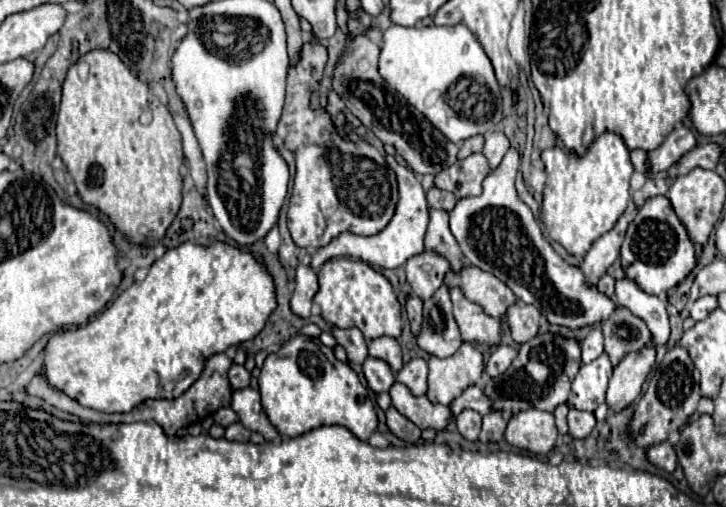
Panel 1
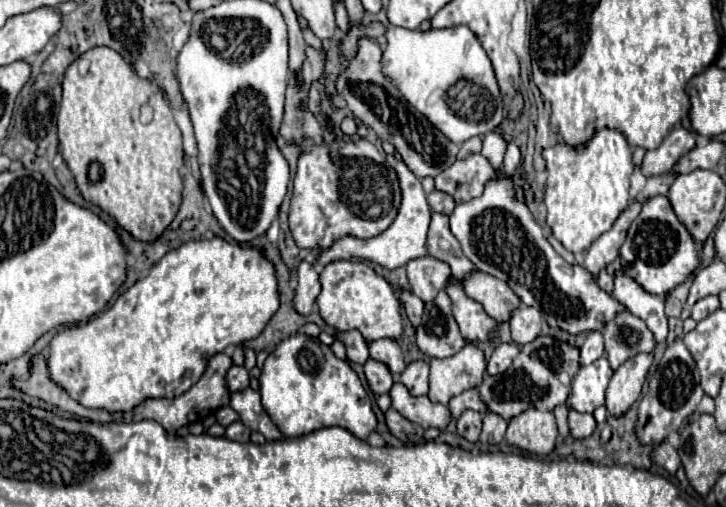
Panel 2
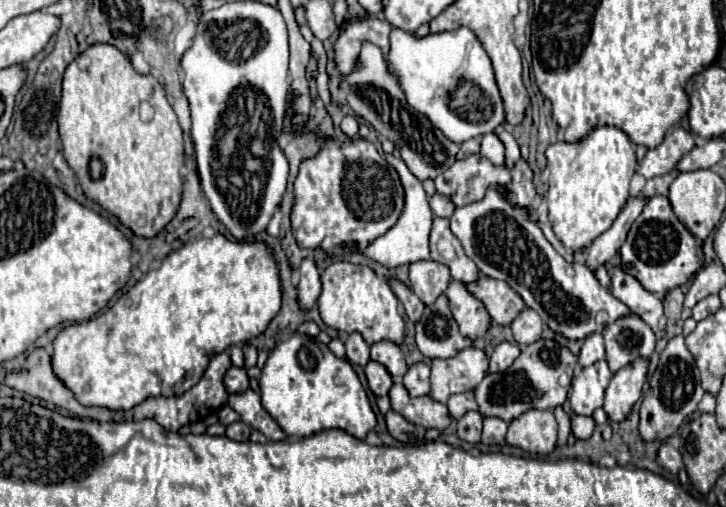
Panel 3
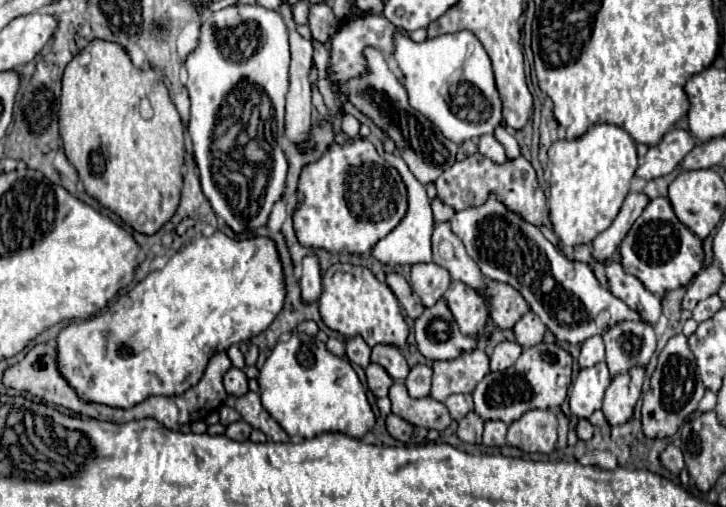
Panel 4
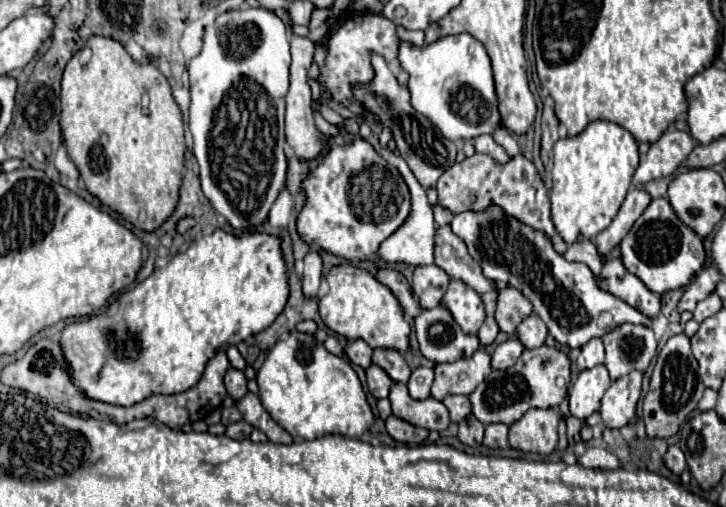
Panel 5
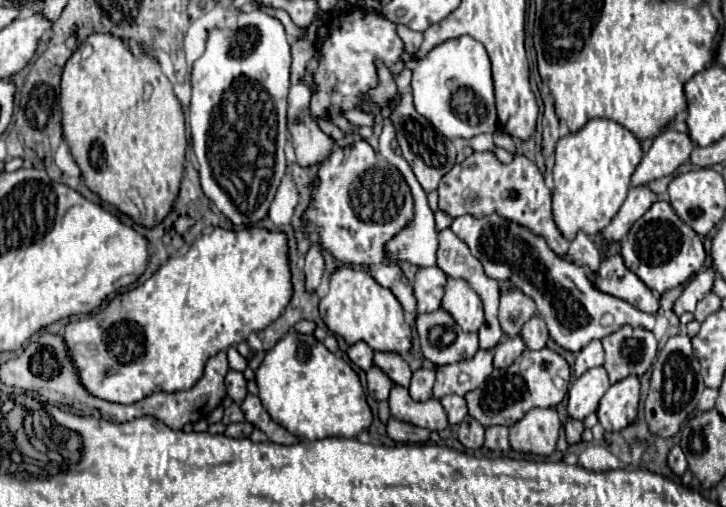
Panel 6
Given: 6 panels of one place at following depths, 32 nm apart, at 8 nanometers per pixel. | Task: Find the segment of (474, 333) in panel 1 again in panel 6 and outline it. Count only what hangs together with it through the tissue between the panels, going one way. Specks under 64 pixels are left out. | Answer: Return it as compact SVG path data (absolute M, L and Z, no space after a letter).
M448 278L442 308L452 314L464 332L478 332L480 324L484 322L482 300L462 278Z

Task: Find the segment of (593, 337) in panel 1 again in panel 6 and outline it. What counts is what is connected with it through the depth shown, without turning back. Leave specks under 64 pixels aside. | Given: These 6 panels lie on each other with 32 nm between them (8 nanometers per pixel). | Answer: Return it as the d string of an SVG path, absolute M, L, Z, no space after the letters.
M592 340L592 344L588 344L588 346L584 346L580 350L580 356L576 358L576 364L574 364L574 374L580 376L586 370L596 368L596 366L602 366L602 364L604 364L602 342L600 340Z

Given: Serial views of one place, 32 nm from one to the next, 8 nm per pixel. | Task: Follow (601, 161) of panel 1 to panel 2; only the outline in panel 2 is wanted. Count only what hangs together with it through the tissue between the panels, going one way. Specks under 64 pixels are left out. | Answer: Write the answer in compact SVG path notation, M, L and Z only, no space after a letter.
M600 130L584 148L556 144L542 152L546 160L548 180L544 192L546 222L552 236L572 254L582 254L590 244L608 232L616 218L630 202L630 176L634 172L632 148L616 130Z

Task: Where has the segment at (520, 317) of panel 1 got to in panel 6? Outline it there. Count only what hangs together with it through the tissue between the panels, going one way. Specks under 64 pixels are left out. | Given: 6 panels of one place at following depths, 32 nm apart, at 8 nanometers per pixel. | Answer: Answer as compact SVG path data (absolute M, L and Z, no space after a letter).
M532 316L532 320L528 320L528 322L522 326L520 338L524 340L524 344L526 344L530 350L540 350L540 348L544 348L546 342L548 342L548 328L546 328L544 320L542 320L540 316Z

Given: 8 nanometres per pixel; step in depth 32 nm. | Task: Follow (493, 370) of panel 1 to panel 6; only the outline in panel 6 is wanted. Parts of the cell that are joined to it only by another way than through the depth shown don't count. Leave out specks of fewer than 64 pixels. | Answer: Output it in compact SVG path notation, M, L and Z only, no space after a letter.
M520 336L508 338L506 342L500 342L494 348L494 368L508 368L510 364L514 364L514 360L522 354L524 348L526 346L524 346Z

